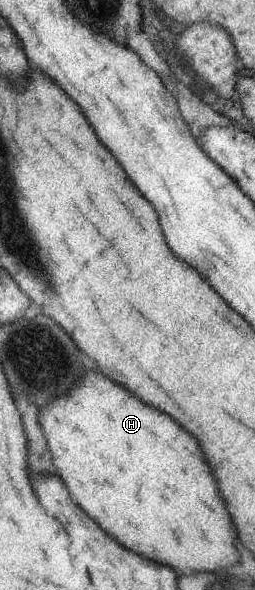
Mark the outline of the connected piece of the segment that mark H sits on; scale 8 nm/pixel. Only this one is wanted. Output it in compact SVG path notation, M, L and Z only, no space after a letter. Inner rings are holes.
M89 370L67 396L41 408L39 424L55 456L57 474L65 482L73 502L121 546L183 574L227 570L239 562L239 550L233 544L237 532L219 496L215 474L199 442L177 426L173 418L149 408L123 386Z

